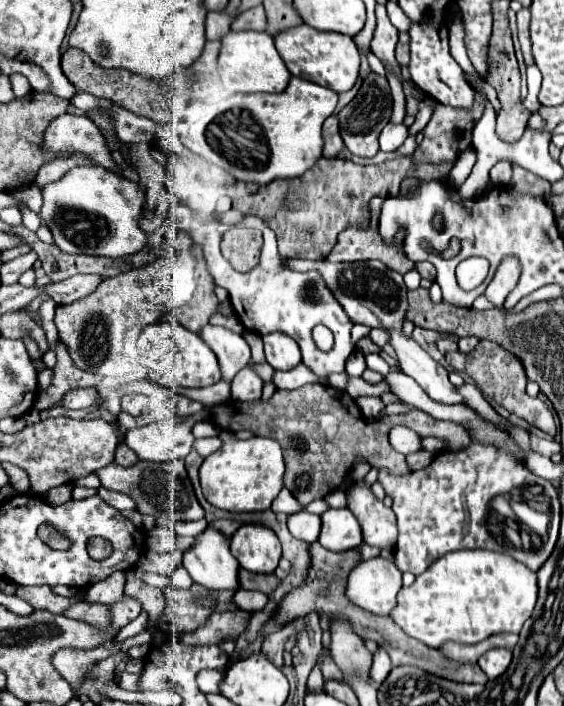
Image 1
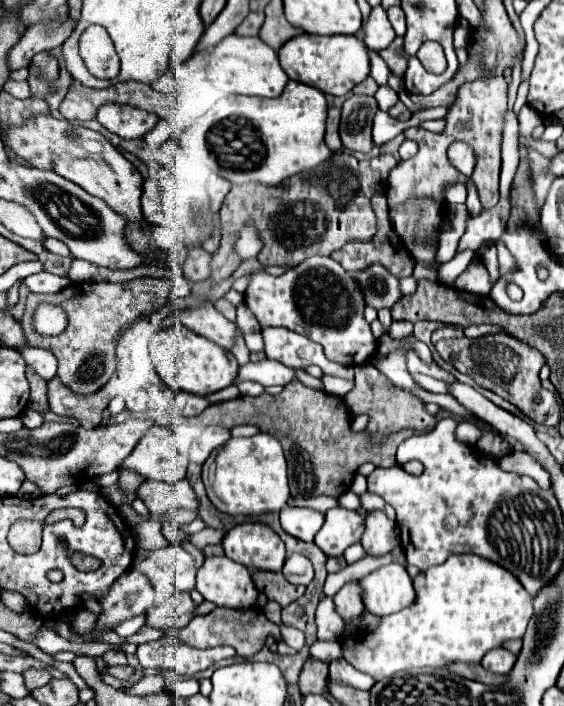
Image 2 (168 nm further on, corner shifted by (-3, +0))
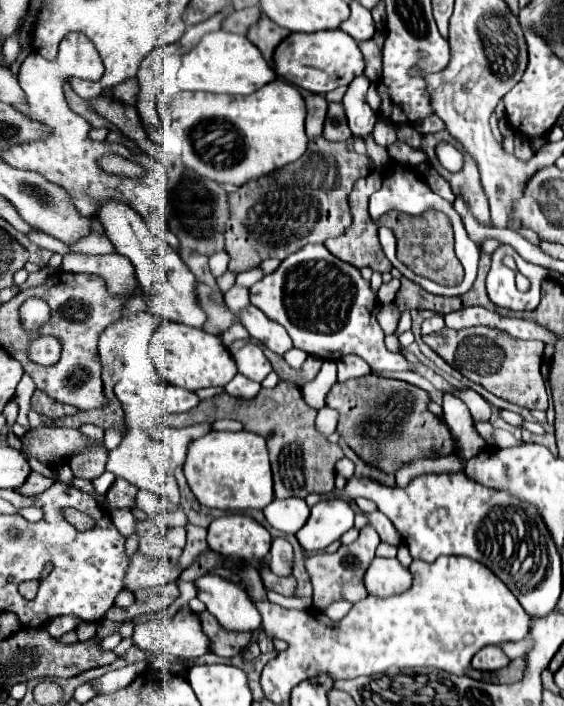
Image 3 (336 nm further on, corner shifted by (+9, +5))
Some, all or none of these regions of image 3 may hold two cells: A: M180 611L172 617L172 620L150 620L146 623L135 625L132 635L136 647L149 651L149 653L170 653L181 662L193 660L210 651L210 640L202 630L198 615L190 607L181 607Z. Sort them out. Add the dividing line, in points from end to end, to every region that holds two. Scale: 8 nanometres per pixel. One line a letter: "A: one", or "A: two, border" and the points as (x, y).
A: one

